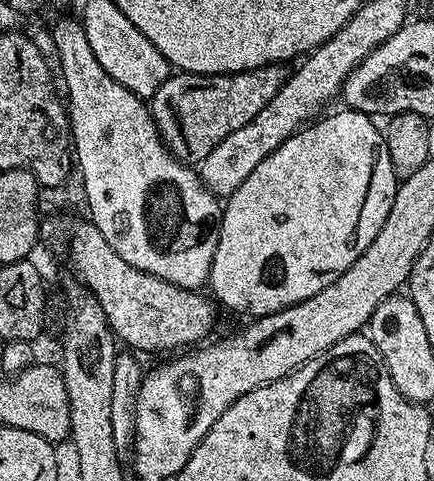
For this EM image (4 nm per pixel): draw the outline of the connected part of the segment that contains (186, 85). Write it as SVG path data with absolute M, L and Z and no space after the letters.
M283 65L263 66L237 74L173 73L150 99L152 118L164 145L177 162L199 164L230 132L242 128L278 96L286 80Z

